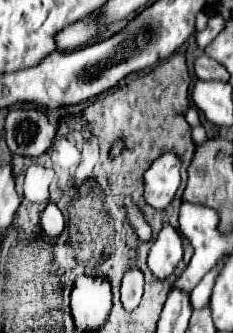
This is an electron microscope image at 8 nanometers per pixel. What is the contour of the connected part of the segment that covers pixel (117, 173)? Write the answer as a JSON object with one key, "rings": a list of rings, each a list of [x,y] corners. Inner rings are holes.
{"rings":[[[175,53],[171,59],[155,65],[151,73],[137,77],[131,83],[127,83],[125,87],[119,87],[115,91],[109,91],[103,97],[99,97],[99,101],[89,105],[79,117],[75,117],[77,121],[85,123],[91,129],[91,133],[95,137],[99,137],[99,141],[101,141],[99,175],[95,177],[95,181],[103,189],[105,199],[113,199],[117,195],[129,195],[131,201],[139,209],[143,209],[145,221],[153,227],[159,225],[159,221],[161,221],[161,225],[169,223],[173,213],[175,213],[175,225],[177,225],[177,211],[179,211],[181,195],[183,195],[183,189],[187,183],[187,167],[195,153],[195,143],[191,139],[191,125],[185,121],[185,113],[191,107],[189,85],[191,85],[191,77],[189,77],[189,71],[185,65],[185,55]],[[115,139],[125,139],[125,151],[119,155],[119,159],[111,161],[109,149]],[[167,149],[173,149],[181,155],[183,171],[181,171],[181,187],[177,189],[175,203],[171,203],[159,215],[159,213],[155,213],[157,209],[149,207],[143,201],[143,173],[153,163],[153,159],[157,159]]]}

